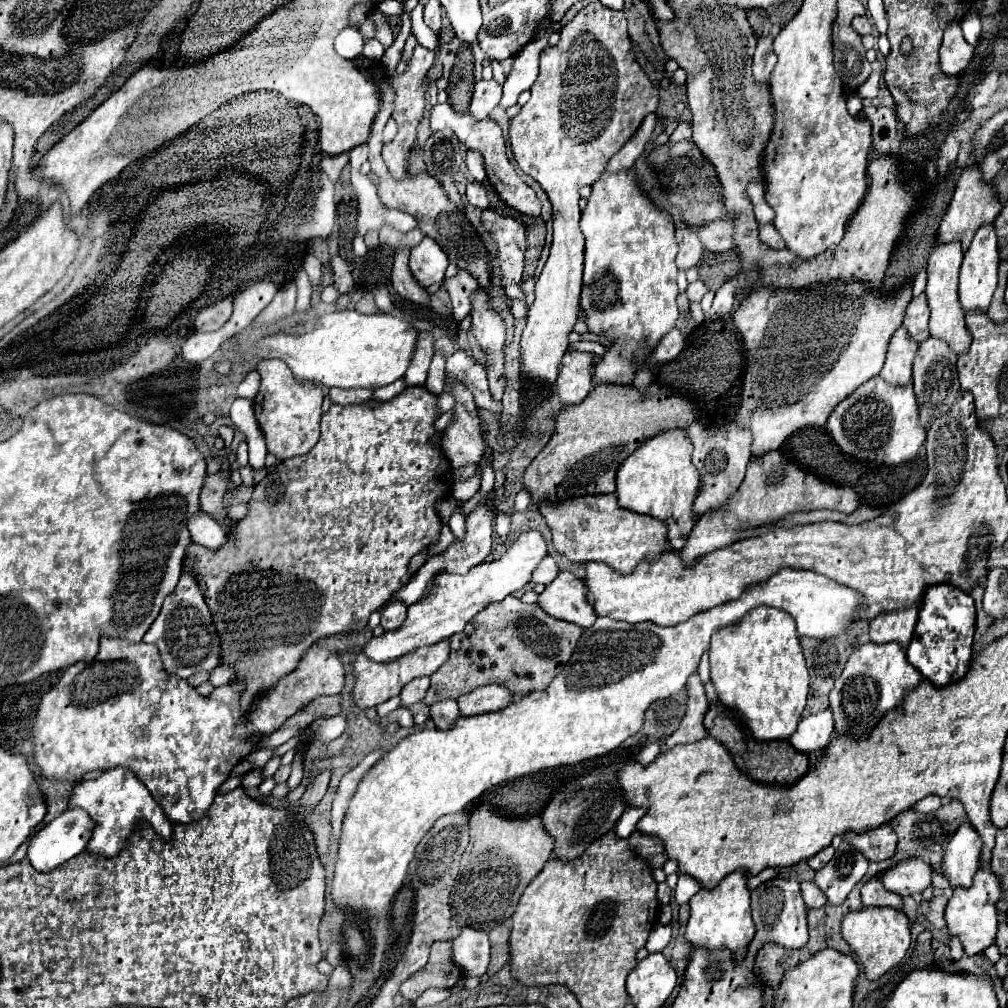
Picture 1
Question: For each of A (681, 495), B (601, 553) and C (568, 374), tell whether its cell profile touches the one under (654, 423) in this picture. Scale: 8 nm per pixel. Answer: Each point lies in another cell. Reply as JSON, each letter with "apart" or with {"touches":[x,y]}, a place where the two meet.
{"A":{"touches":[638,448]},"B":{"touches":[575,496]},"C":{"touches":[583,399]}}

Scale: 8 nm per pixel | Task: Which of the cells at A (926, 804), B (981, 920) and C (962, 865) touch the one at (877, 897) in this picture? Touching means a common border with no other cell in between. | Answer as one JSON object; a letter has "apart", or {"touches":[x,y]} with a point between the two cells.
{"A":"apart","B":"apart","C":"apart"}

